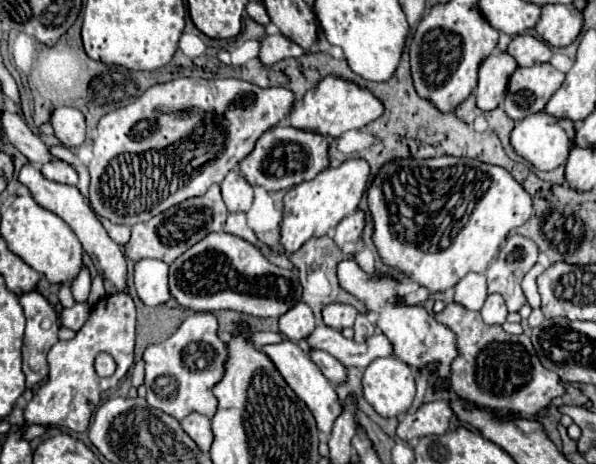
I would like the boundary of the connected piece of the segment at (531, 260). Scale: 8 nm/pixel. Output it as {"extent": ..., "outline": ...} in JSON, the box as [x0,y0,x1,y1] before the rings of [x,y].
{"extent":[486,233,538,313],"outline":[[[514,233],[508,235],[496,259],[490,263],[486,271],[488,293],[500,293],[510,313],[520,311],[520,307],[526,303],[520,283],[536,261],[538,261],[536,243],[532,243],[532,239],[524,235]]]}

